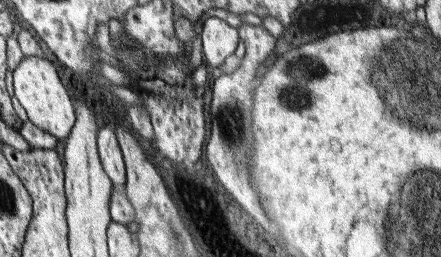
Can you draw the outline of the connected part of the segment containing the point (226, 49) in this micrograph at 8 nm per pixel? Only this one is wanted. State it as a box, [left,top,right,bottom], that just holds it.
[201,17,239,67]

